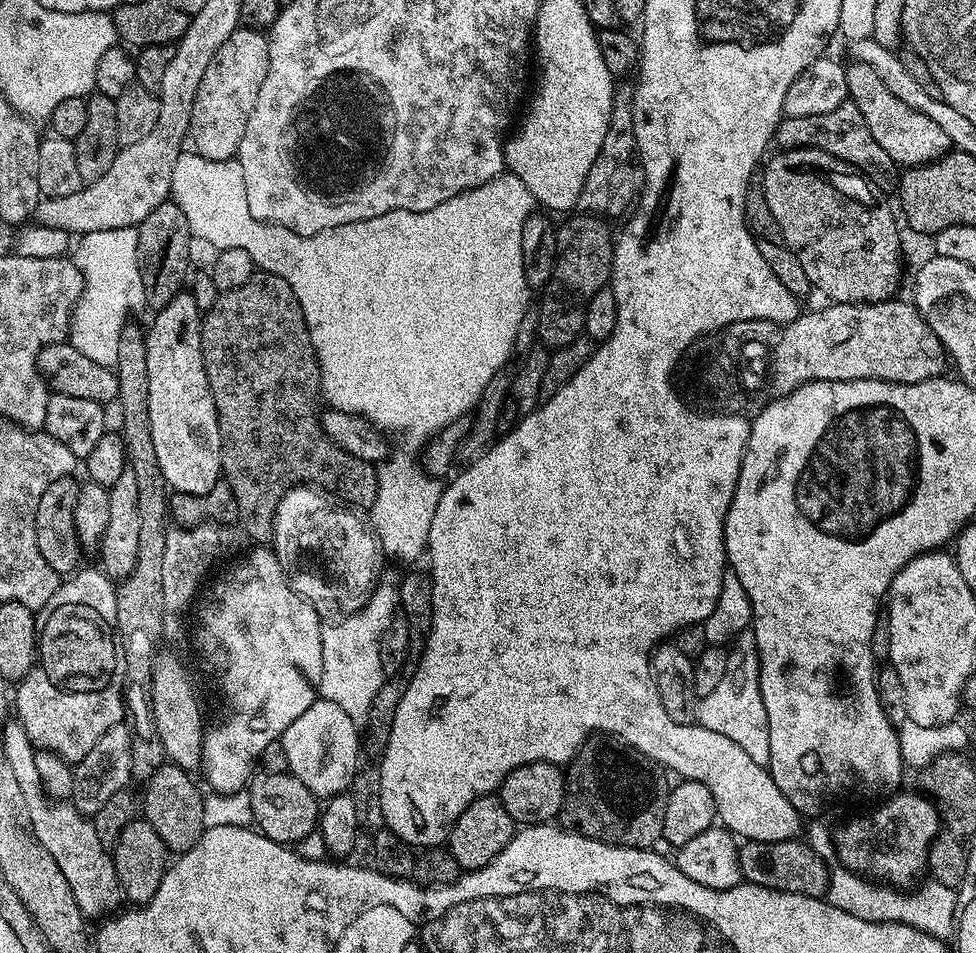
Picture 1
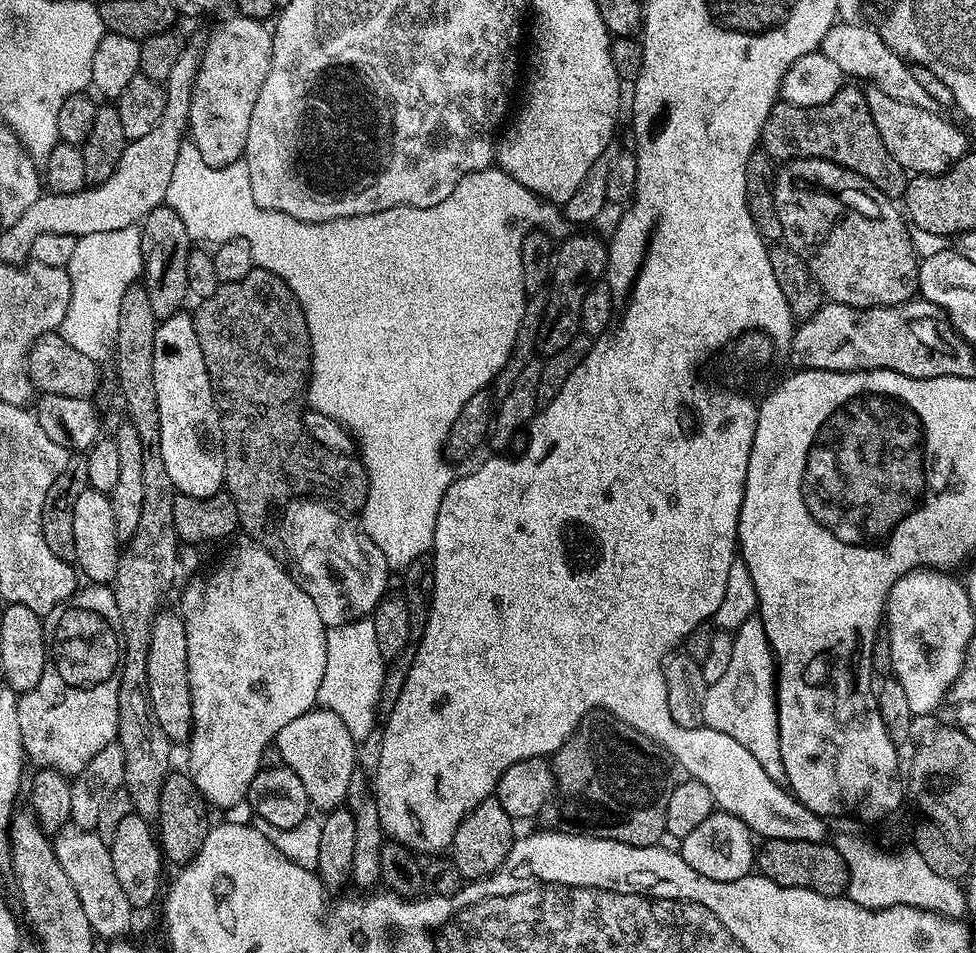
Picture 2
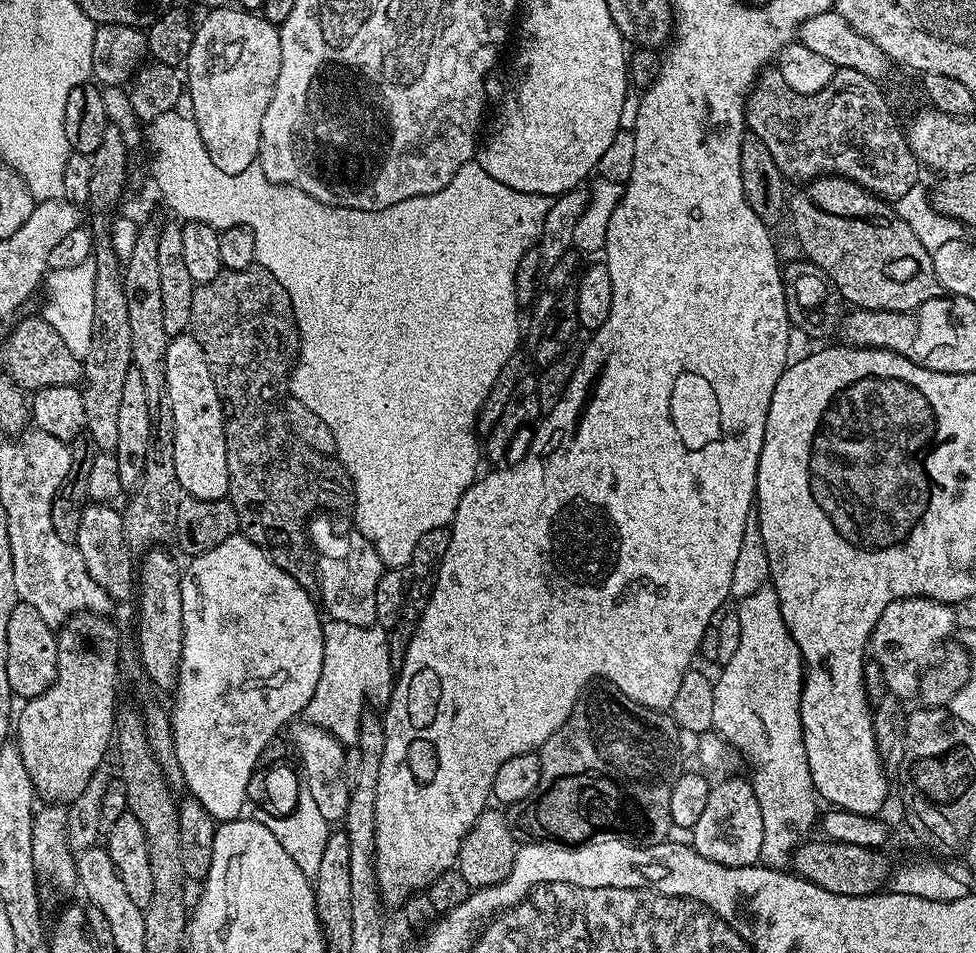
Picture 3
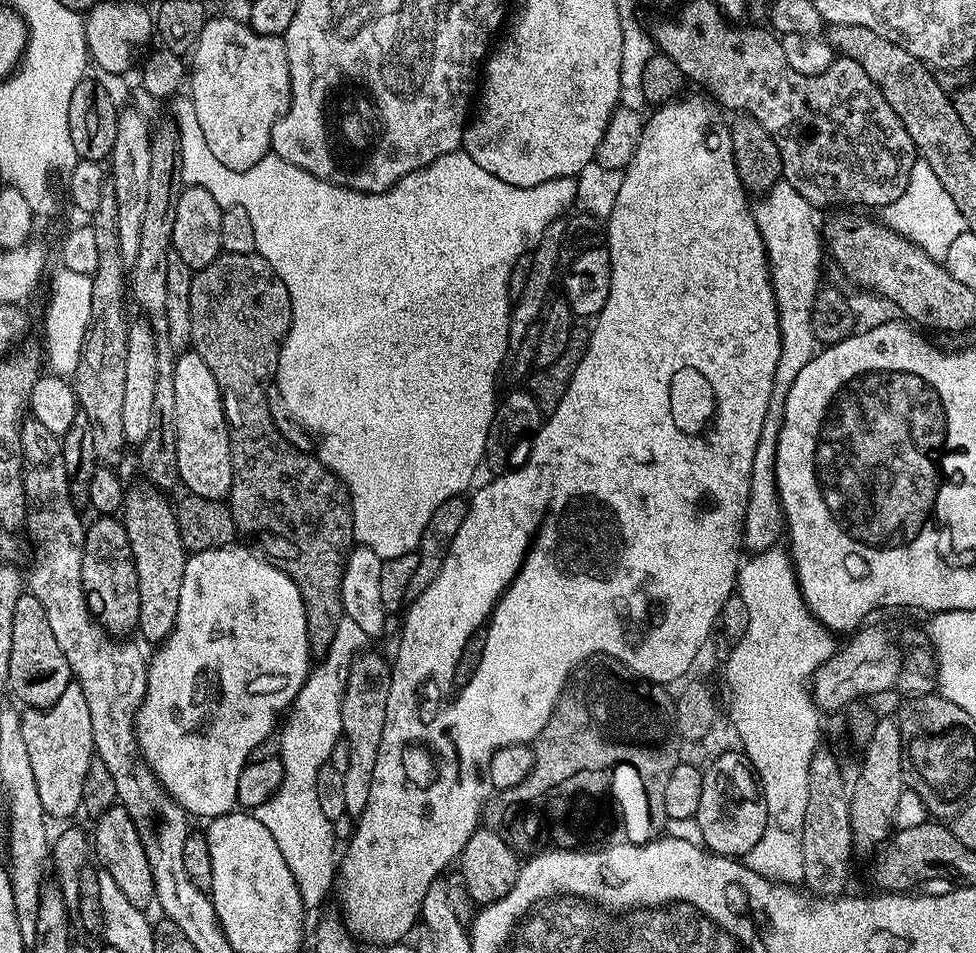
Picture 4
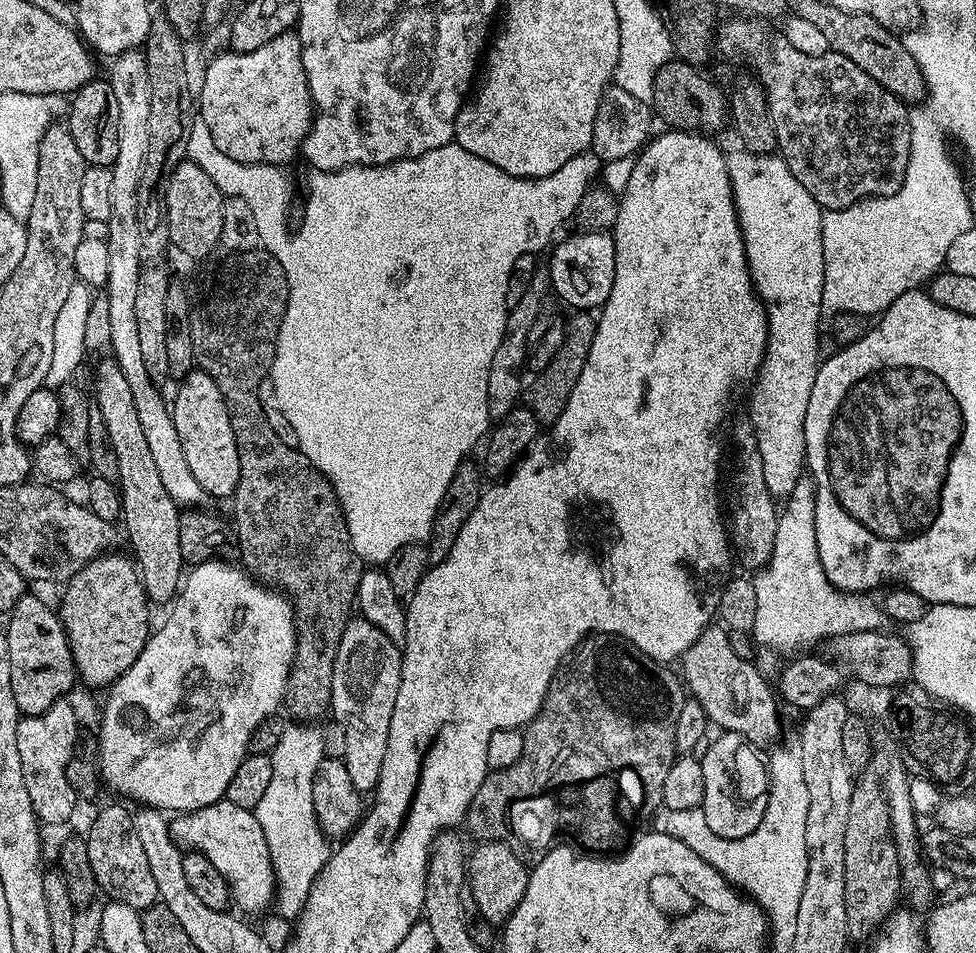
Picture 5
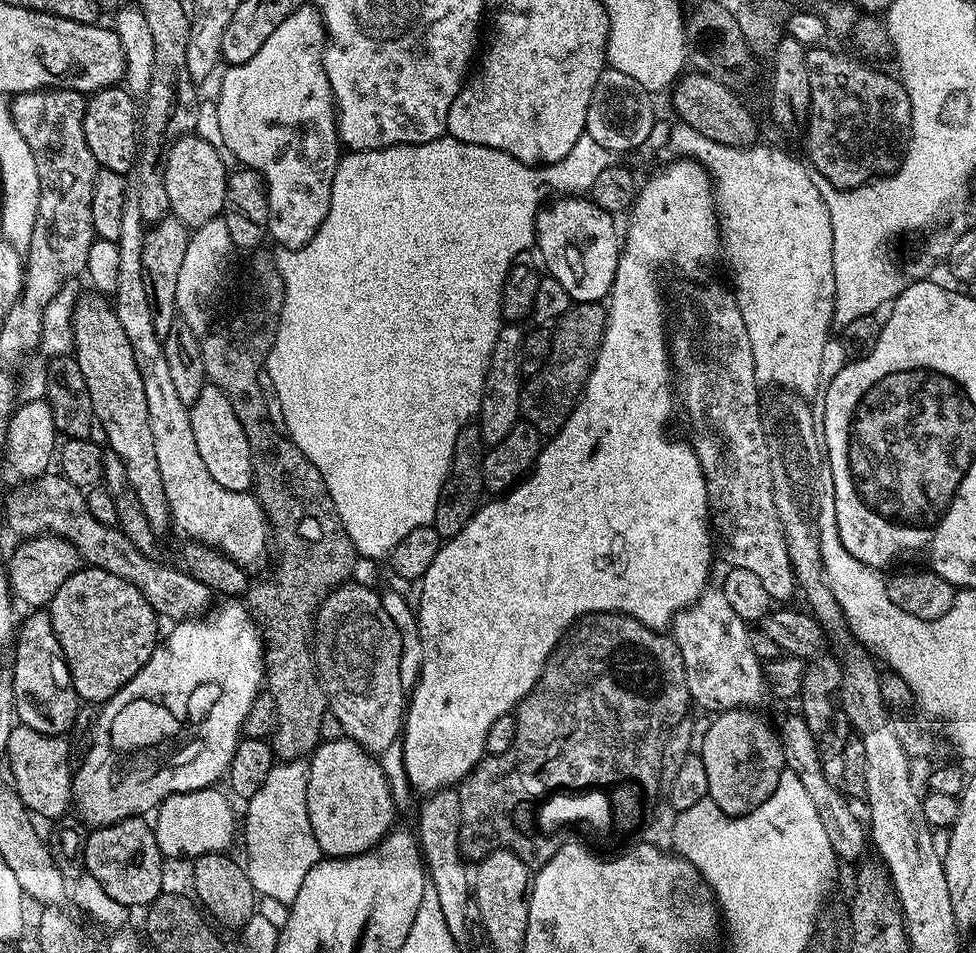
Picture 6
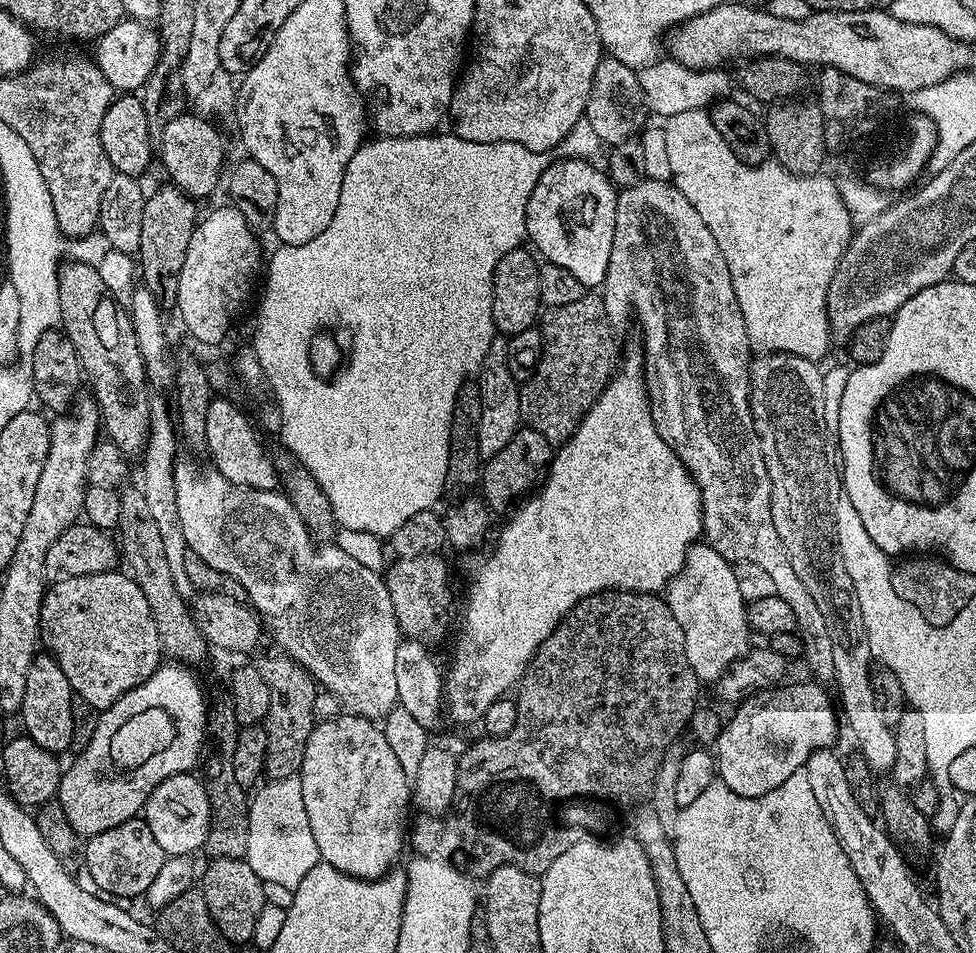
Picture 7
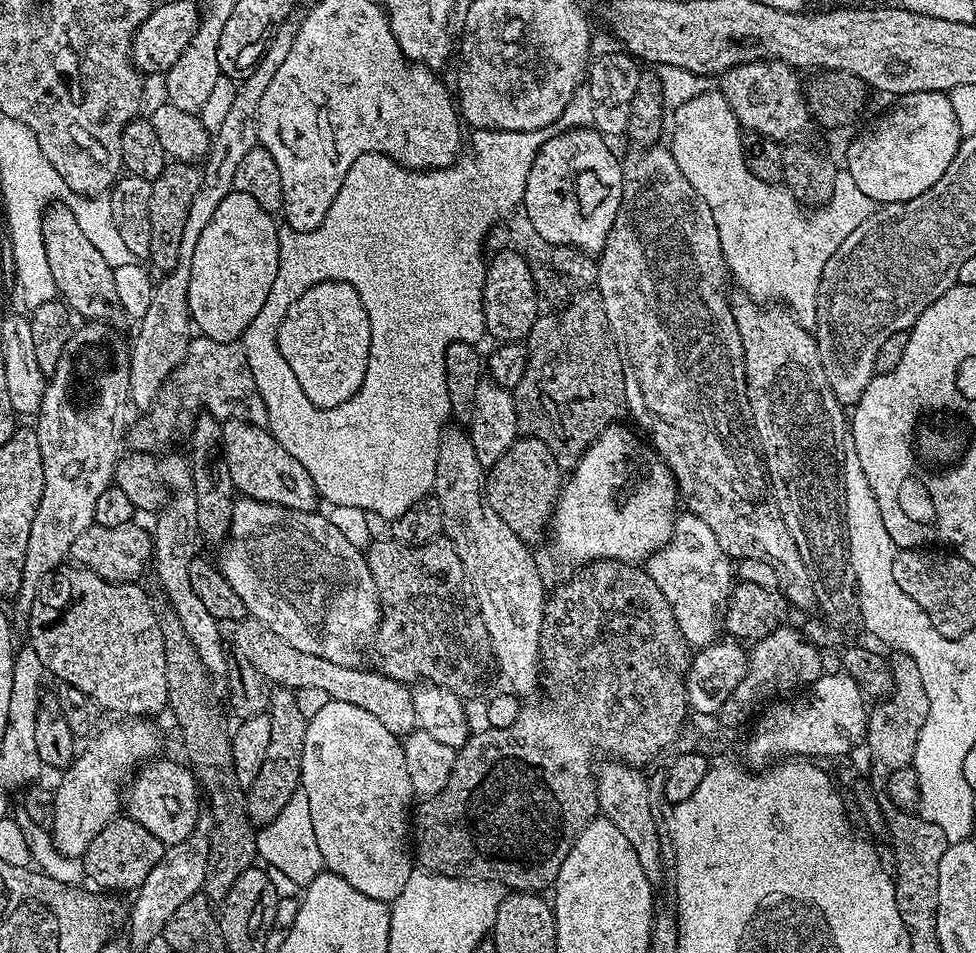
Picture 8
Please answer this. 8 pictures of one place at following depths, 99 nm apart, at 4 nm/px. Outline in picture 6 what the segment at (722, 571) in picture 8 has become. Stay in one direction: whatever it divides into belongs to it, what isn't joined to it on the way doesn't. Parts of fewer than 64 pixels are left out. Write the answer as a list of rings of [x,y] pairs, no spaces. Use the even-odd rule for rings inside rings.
[[[708,598],[697,600],[691,608],[676,615],[675,628],[674,639],[682,654],[686,686],[693,705],[701,704],[704,707],[701,709],[719,714],[732,708],[752,710],[757,707],[755,704],[763,702],[764,692],[766,696],[764,668],[752,649],[749,625],[730,610],[724,599],[717,599],[717,604],[711,604]]]

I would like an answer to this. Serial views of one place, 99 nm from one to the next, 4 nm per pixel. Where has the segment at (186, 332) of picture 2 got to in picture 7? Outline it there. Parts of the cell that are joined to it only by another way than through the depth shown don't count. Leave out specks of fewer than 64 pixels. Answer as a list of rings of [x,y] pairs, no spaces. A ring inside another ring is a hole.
[[[213,398],[210,402],[210,408],[207,411],[206,419],[206,455],[208,454],[211,467],[222,474],[230,482],[238,486],[250,486],[254,490],[273,490],[277,487],[278,477],[273,467],[268,462],[271,459],[269,450],[262,443],[257,429],[248,413],[232,400],[225,398]]]

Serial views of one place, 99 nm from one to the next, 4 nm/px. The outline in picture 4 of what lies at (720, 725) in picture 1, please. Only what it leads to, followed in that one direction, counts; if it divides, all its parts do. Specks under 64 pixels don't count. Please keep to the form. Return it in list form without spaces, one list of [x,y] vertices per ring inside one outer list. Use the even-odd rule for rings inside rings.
[[[777,546],[767,548],[764,552],[758,552],[749,555],[747,559],[741,563],[736,577],[736,587],[738,595],[742,598],[742,602],[746,602],[746,610],[750,614],[750,623],[746,626],[746,634],[742,634],[742,638],[735,645],[736,648],[728,656],[728,669],[725,670],[724,676],[728,679],[728,716],[732,719],[732,724],[736,727],[736,732],[740,735],[740,740],[744,743],[742,747],[743,755],[746,757],[751,769],[756,773],[760,782],[760,791],[764,794],[766,802],[766,810],[768,817],[766,818],[766,830],[762,830],[762,838],[758,838],[758,846],[754,846],[754,850],[750,850],[746,857],[746,863],[750,870],[754,870],[754,874],[762,874],[767,880],[775,880],[778,884],[795,885],[804,879],[804,859],[802,858],[802,826],[806,818],[806,798],[810,798],[810,762],[818,751],[816,743],[820,740],[820,719],[822,713],[817,708],[816,703],[810,699],[810,684],[813,674],[815,674],[820,664],[832,657],[834,651],[833,633],[829,632],[811,612],[808,611],[808,603],[804,600],[803,594],[800,592],[800,581],[796,578],[796,569],[792,562],[792,557],[783,547]]]

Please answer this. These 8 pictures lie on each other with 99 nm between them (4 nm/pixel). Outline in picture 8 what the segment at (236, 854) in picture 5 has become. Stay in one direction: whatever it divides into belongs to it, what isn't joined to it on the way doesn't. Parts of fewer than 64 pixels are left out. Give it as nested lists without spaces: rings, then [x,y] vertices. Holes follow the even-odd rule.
[[[153,758],[135,773],[132,789],[126,792],[126,812],[134,822],[146,826],[165,846],[182,842],[202,816],[202,798],[192,772],[183,763]]]

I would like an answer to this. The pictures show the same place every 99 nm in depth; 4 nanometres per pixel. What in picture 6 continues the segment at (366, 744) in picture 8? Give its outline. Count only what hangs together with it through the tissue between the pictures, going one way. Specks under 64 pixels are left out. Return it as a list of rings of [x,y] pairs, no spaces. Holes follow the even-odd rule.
[[[347,738],[325,740],[317,744],[307,765],[306,806],[314,838],[325,857],[357,856],[392,831],[398,804],[381,765],[359,744]]]

